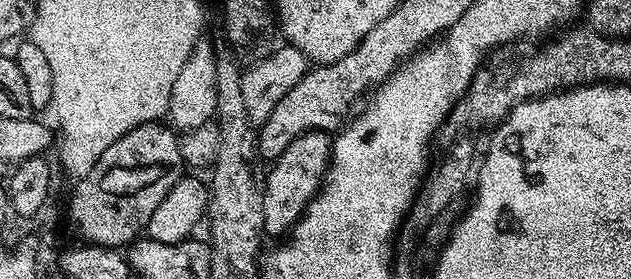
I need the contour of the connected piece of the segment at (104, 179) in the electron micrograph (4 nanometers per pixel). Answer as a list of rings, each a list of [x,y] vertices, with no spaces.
[[[160,121],[143,123],[118,137],[77,181],[72,196],[69,199],[67,196],[66,219],[72,222],[85,244],[117,249],[131,244],[147,228],[162,197],[166,197],[185,174],[186,164],[177,132],[164,125]]]

